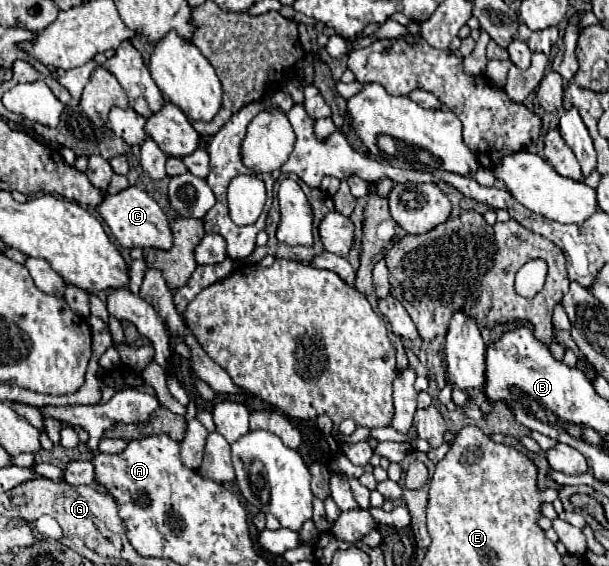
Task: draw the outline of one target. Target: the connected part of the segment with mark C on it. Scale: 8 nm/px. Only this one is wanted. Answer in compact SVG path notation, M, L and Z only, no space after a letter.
M131 185L119 193L103 193L103 201L97 205L97 213L105 219L111 233L123 247L157 247L169 249L173 245L173 235L169 229L167 215L157 205L157 201L143 189Z

